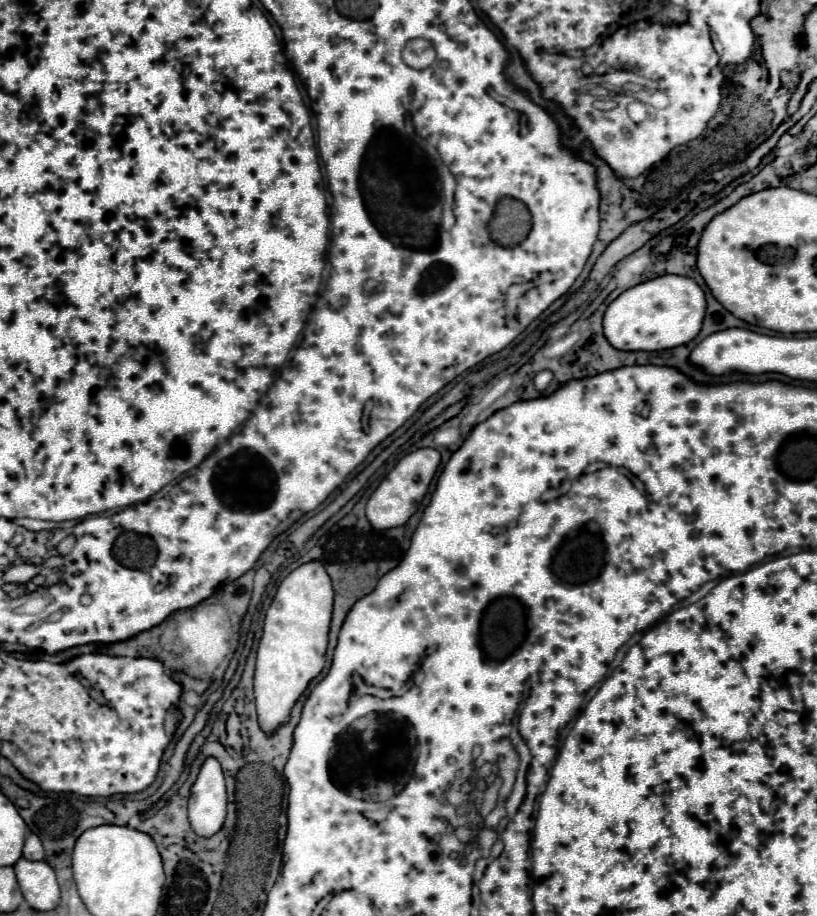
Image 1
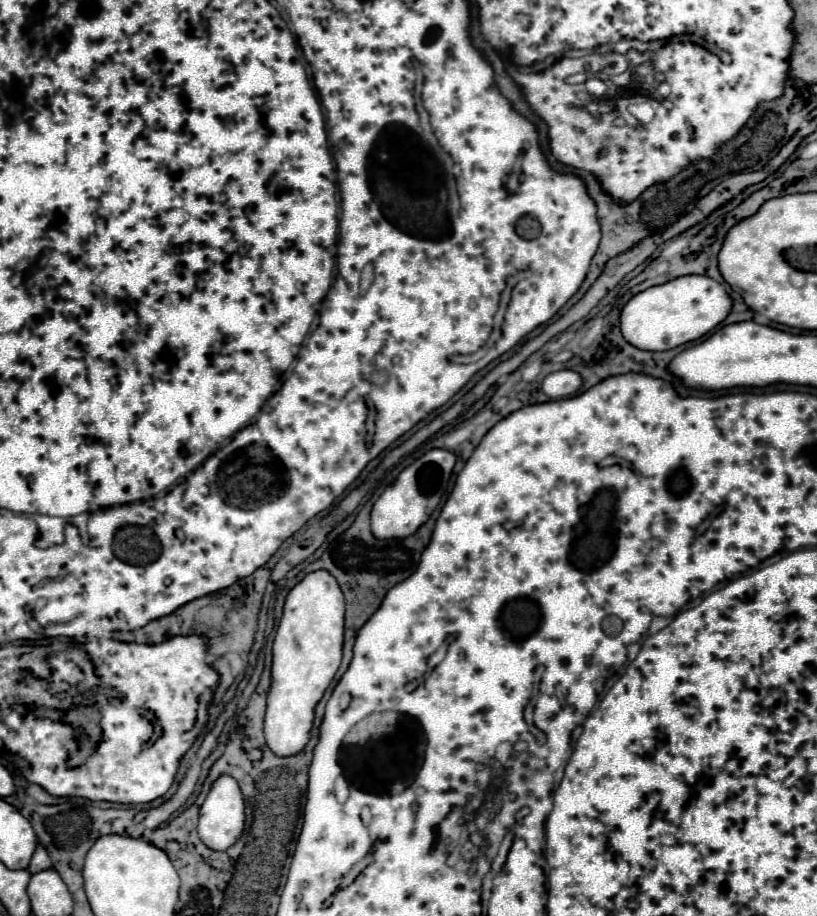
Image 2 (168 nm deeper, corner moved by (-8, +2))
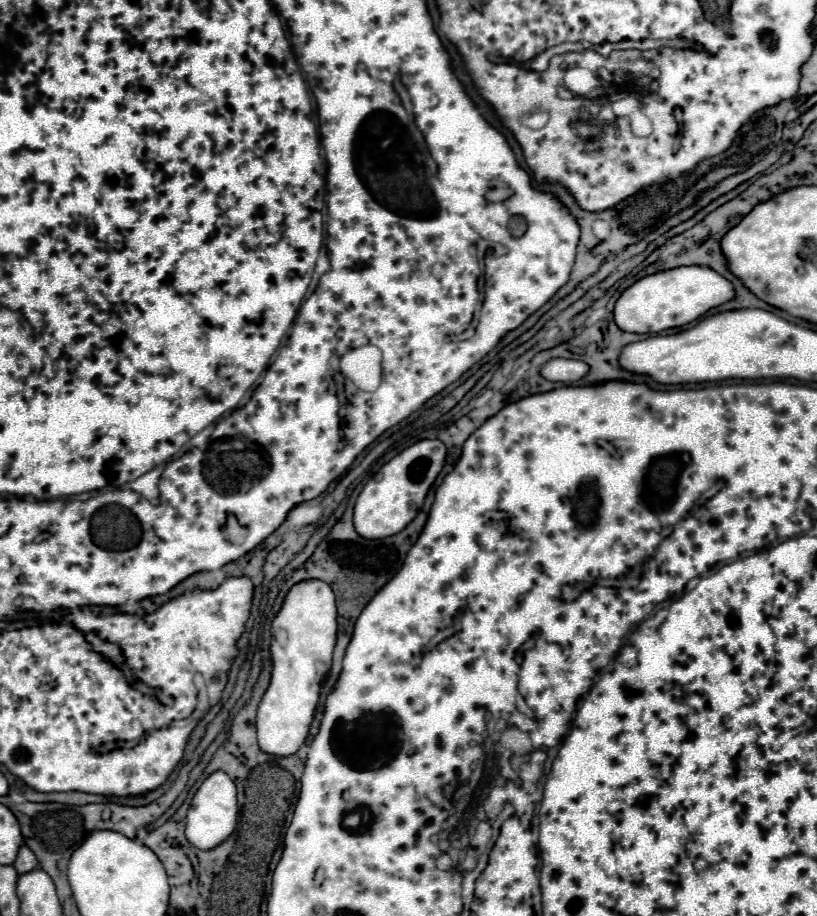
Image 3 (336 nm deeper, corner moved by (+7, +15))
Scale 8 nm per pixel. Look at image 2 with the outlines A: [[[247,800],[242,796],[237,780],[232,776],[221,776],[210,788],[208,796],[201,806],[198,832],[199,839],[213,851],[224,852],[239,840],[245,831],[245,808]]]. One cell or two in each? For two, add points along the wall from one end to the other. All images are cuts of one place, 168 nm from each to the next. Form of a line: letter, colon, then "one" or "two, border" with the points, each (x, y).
A: one

